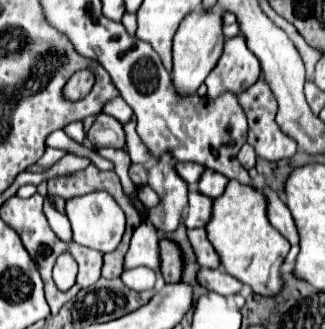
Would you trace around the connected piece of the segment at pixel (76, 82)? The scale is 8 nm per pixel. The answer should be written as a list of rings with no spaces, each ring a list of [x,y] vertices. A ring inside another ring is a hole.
[[[90,70],[76,72],[65,84],[63,96],[71,101],[84,98],[92,89],[95,83],[95,76]]]

